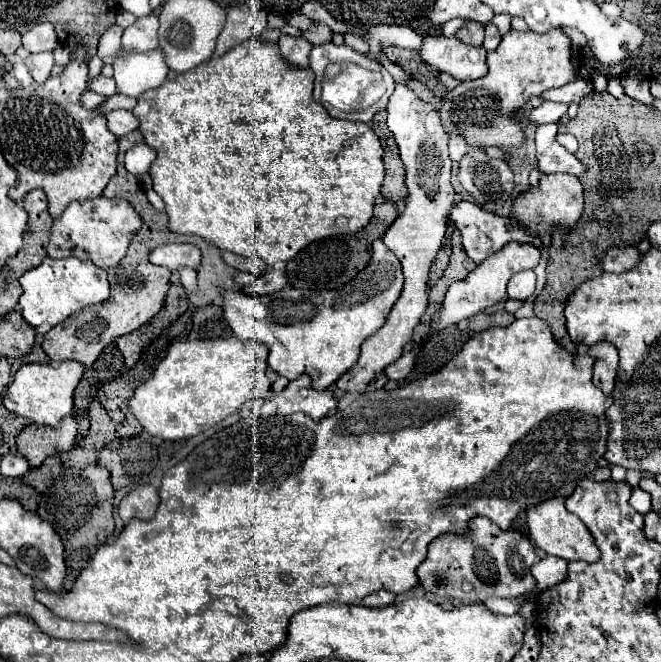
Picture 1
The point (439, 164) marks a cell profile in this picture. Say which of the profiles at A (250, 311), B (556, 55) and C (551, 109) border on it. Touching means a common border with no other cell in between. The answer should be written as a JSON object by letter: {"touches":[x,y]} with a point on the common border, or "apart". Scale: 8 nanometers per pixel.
{"A":{"touches":[387,315]},"B":{"touches":[442,121]},"C":"apart"}

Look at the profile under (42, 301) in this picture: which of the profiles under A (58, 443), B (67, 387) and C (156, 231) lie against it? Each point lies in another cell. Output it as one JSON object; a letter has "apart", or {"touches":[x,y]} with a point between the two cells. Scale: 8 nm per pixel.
{"A":"apart","B":"apart","C":{"touches":[90,305]}}

